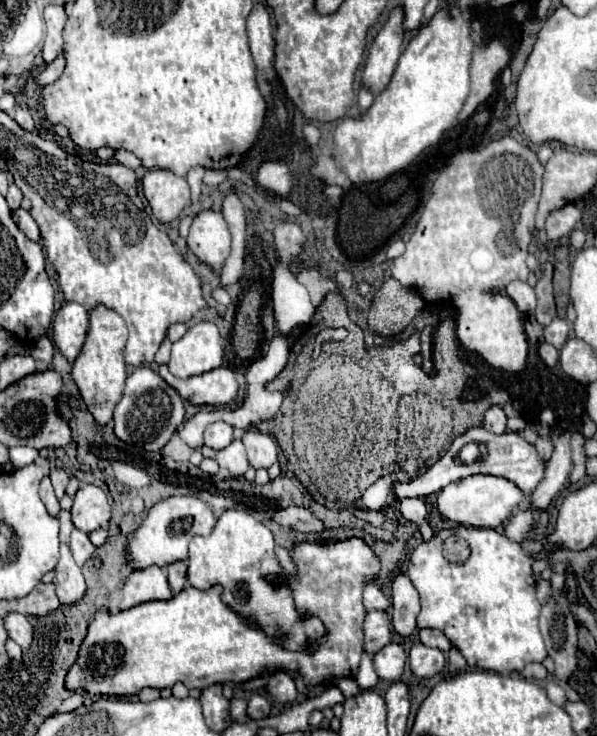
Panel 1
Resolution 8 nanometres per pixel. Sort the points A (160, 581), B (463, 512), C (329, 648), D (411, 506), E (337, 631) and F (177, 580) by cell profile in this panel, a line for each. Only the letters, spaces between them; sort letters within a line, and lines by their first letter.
A
B
C E
D
F

